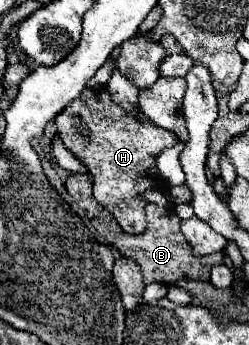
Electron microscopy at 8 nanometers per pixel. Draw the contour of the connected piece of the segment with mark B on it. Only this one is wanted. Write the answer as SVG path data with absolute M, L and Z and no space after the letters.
M71 174L65 182L65 188L69 192L69 196L79 204L81 210L85 210L85 214L89 216L93 228L113 246L121 252L123 258L129 258L133 262L139 264L141 272L143 272L143 282L151 284L151 282L159 282L159 284L169 284L175 282L179 278L187 278L187 280L209 280L209 270L211 266L217 266L223 262L223 252L217 254L209 254L205 258L195 258L193 250L189 250L189 244L185 244L185 238L181 238L181 218L175 214L173 208L161 208L157 204L147 204L145 212L147 212L147 230L145 234L139 236L131 236L125 234L121 230L121 226L117 226L117 220L109 214L109 210L105 210L95 198L93 198L93 190L91 190L91 178L87 174Z

